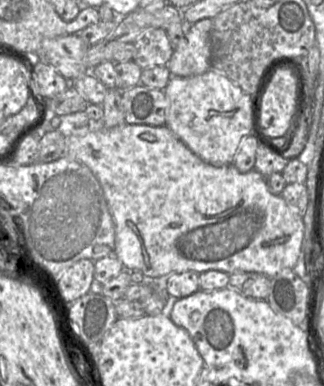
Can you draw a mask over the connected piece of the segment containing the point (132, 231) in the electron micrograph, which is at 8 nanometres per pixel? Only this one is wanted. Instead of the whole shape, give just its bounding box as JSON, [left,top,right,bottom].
[66,124,305,278]

